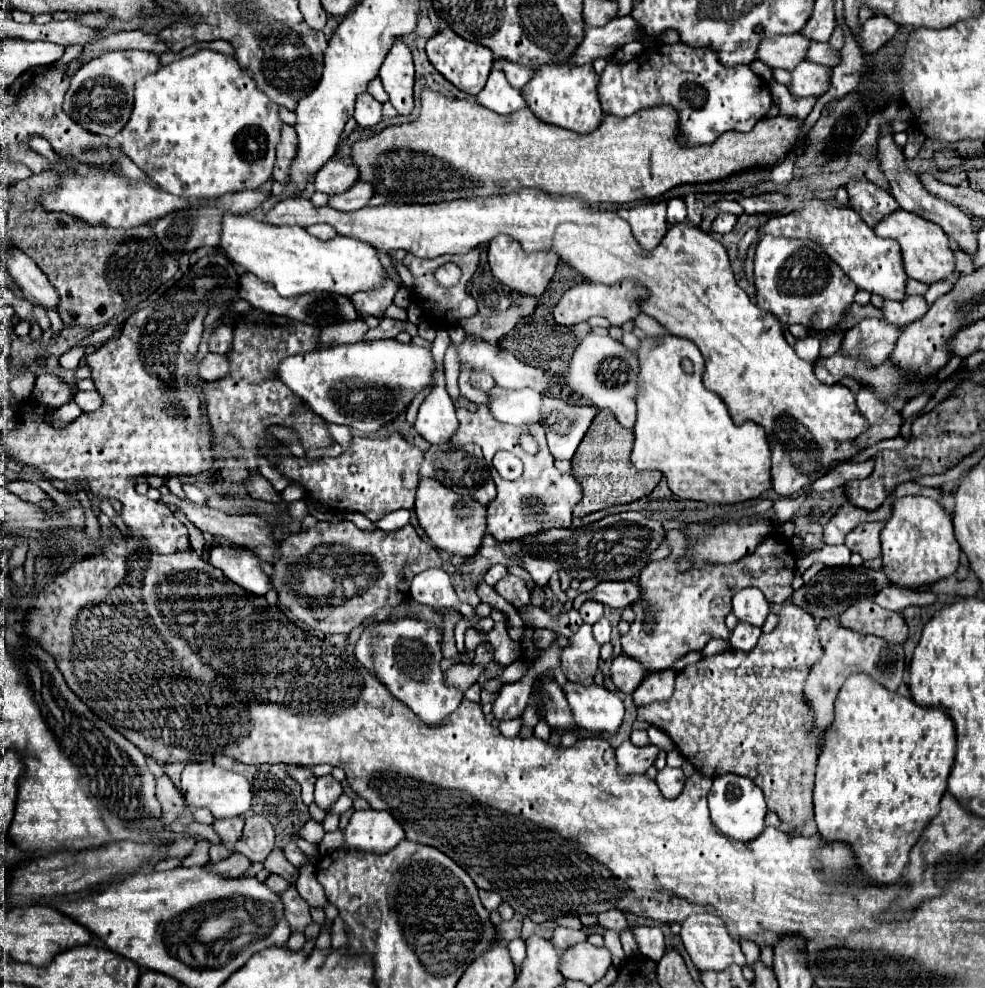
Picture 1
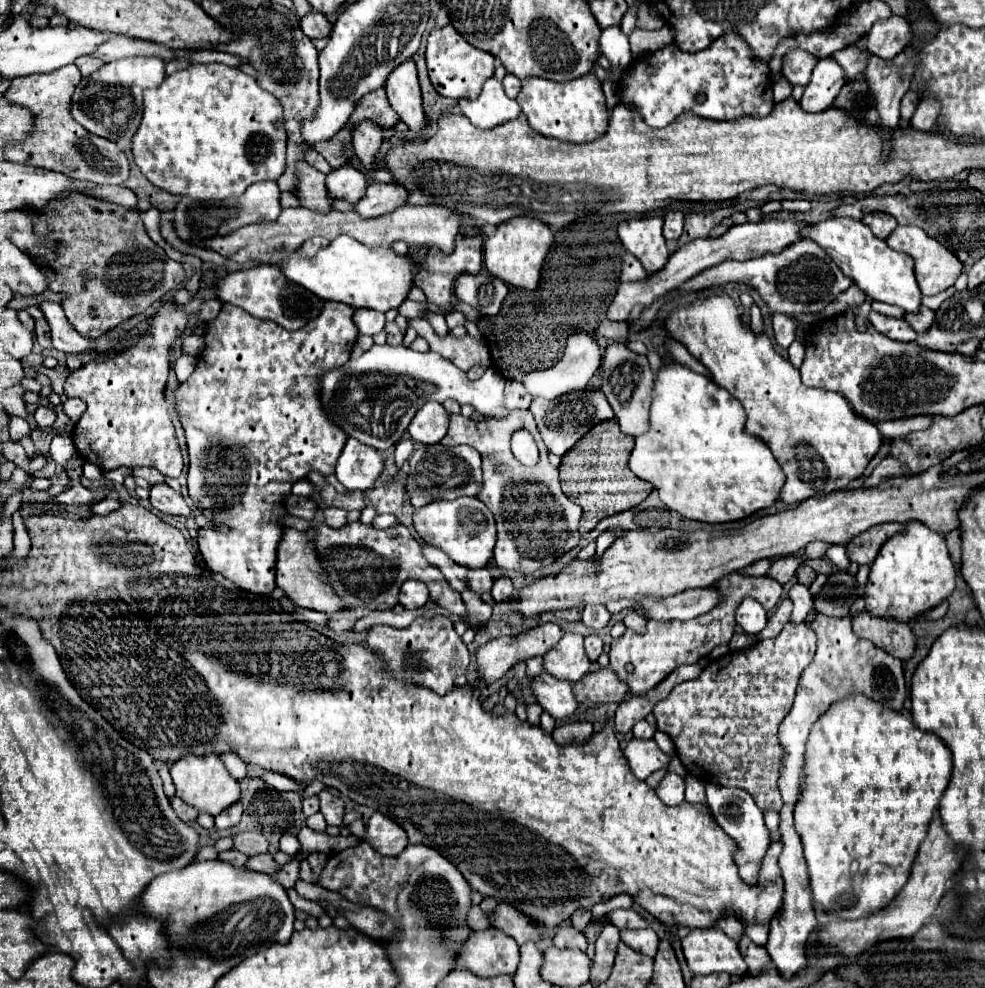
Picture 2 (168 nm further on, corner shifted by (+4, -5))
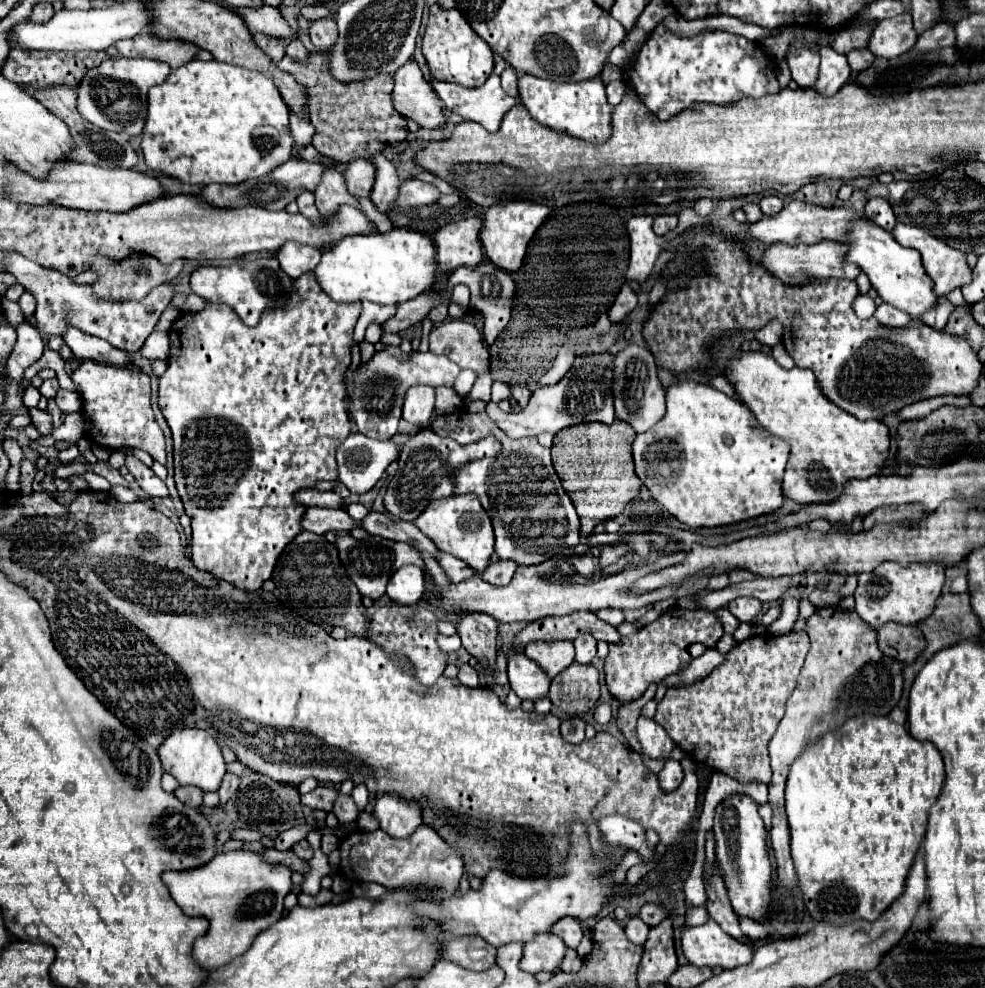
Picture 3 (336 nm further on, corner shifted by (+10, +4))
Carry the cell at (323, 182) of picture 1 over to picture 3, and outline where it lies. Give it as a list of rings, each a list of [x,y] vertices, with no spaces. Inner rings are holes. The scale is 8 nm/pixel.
[[[353,160],[345,166],[343,172],[347,180],[347,188],[355,198],[369,198],[369,190],[373,190],[373,162],[371,160]]]

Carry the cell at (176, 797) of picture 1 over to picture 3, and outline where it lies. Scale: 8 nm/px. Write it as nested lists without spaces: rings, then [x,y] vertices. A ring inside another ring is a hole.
[[[181,786],[175,790],[175,796],[191,808],[199,808],[203,804],[203,790],[197,786]]]

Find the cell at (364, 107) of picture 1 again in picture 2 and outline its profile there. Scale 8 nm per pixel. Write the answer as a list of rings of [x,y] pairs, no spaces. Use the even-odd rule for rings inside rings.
[[[359,121],[353,129],[353,149],[355,155],[367,169],[375,169],[375,153],[381,145],[381,127],[371,121]]]

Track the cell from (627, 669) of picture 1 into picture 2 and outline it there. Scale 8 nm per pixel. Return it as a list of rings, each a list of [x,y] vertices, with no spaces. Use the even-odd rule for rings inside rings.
[[[611,667],[585,675],[573,689],[579,703],[621,703],[629,693],[627,683],[623,683]]]

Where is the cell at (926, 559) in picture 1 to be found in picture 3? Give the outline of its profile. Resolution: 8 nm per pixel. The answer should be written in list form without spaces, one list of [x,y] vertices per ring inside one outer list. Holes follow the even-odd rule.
[[[883,562],[873,572],[859,574],[859,586],[855,590],[855,612],[875,630],[879,630],[885,622],[917,624],[933,614],[943,584],[945,568],[941,564],[911,564],[905,568],[895,562]]]

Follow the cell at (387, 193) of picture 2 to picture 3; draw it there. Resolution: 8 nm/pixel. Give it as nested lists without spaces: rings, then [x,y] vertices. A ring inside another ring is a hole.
[[[409,180],[405,184],[401,184],[399,188],[399,198],[395,202],[395,206],[425,206],[425,204],[435,204],[439,200],[441,192],[437,190],[437,186],[421,182],[421,180]]]

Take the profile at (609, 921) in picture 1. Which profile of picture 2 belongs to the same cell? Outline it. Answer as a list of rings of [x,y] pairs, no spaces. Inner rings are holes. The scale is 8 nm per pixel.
[[[613,909],[607,913],[607,921],[617,929],[641,929],[647,923],[633,909]]]

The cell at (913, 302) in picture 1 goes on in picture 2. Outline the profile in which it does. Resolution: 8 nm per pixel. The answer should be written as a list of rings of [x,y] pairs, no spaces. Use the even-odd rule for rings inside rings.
[[[921,307],[917,313],[907,313],[905,315],[905,321],[917,331],[917,333],[923,333],[931,323],[933,323],[933,311],[927,309],[927,307]]]

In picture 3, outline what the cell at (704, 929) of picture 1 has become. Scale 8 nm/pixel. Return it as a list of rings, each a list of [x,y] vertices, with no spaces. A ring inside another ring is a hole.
[[[711,918],[701,926],[685,928],[681,944],[685,958],[695,966],[737,968],[753,958],[751,944],[735,940]]]

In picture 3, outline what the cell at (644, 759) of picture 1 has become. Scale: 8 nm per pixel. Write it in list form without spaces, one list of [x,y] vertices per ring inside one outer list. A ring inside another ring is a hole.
[[[643,716],[637,724],[637,738],[641,742],[643,754],[651,758],[669,758],[671,750],[675,748],[675,742],[669,738],[669,734],[665,734],[665,730],[655,720]]]

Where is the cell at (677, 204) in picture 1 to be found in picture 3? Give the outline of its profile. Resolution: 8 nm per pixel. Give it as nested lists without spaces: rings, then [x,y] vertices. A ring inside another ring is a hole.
[[[657,216],[657,218],[653,220],[653,230],[655,230],[655,234],[659,234],[659,236],[667,234],[667,232],[673,230],[675,226],[677,226],[677,216]]]

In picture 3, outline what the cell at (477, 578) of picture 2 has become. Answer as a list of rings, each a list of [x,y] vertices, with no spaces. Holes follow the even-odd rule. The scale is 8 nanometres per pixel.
[[[441,552],[441,554],[437,554],[437,558],[435,558],[437,562],[439,562],[439,566],[443,568],[443,572],[447,574],[447,578],[451,580],[451,582],[463,582],[463,580],[467,580],[467,578],[471,578],[475,572],[463,562],[463,560],[459,560],[459,558],[455,558],[455,556],[451,556],[451,554],[445,554],[445,552]]]

